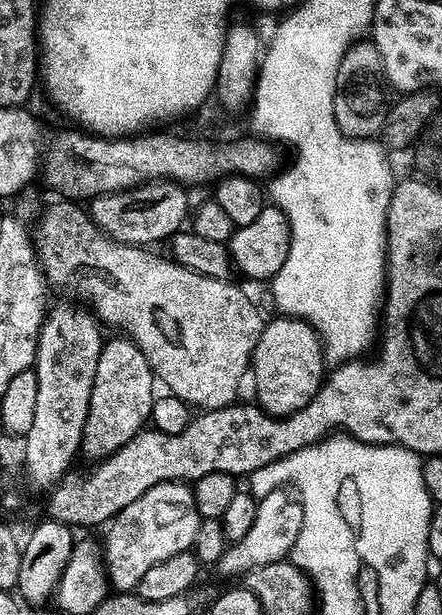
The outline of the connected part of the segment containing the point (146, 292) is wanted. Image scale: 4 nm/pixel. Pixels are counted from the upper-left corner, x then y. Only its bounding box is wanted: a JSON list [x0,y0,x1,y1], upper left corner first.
[33,199,264,411]

